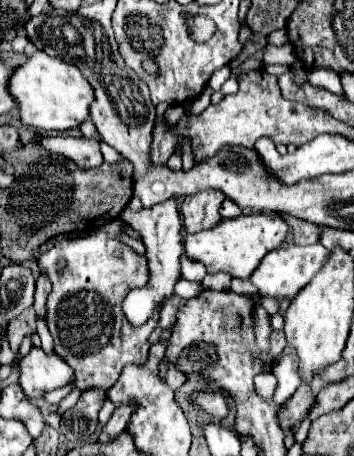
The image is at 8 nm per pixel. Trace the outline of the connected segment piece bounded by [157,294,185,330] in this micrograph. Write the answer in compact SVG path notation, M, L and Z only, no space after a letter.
M175 294L175 296L173 296L173 300L171 300L169 304L165 304L165 308L161 310L161 316L159 316L159 324L157 324L157 328L161 328L161 330L171 328L171 326L173 326L173 322L175 322L177 308L179 308L183 302L185 302L185 300L183 300L183 298L179 298L179 296Z

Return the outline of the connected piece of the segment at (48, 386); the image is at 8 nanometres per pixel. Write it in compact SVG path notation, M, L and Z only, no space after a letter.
M31 348L31 352L21 360L19 384L27 398L43 398L45 392L65 386L73 376L73 370L57 354L45 354L41 348Z

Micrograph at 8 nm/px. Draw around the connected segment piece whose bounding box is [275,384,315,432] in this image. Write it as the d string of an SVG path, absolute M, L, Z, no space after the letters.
M301 384L301 388L297 388L297 392L291 396L289 404L275 408L281 428L287 432L289 428L299 426L299 422L309 414L313 402L315 402L315 396L313 396L309 384Z

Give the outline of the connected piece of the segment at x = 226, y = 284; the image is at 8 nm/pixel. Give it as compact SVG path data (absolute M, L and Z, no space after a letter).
M217 272L215 274L207 274L201 285L205 290L224 291L229 290L232 277L224 272Z

